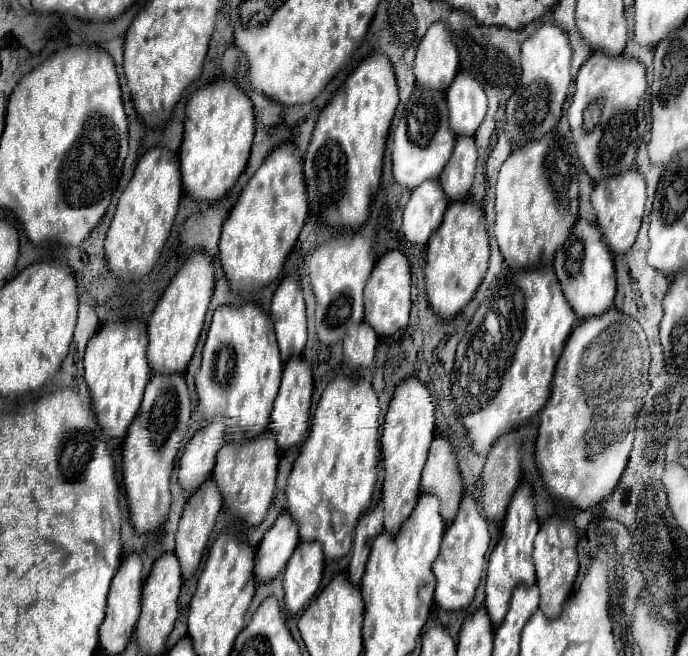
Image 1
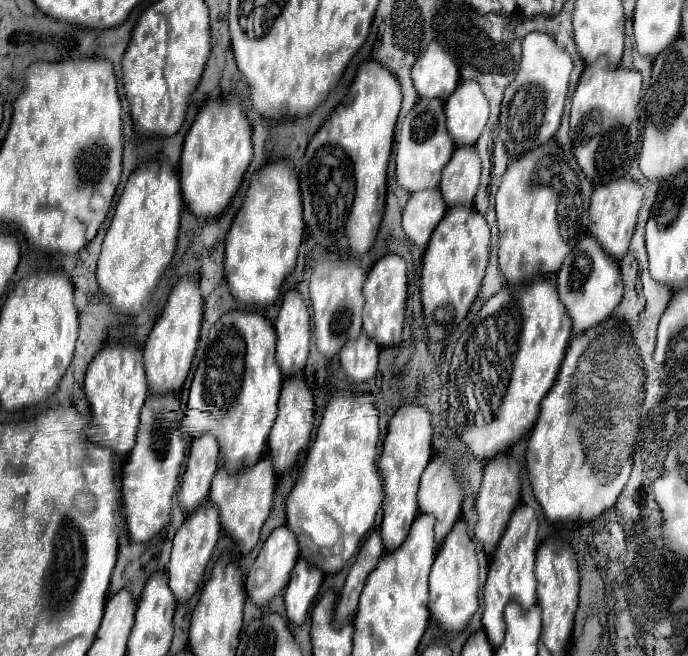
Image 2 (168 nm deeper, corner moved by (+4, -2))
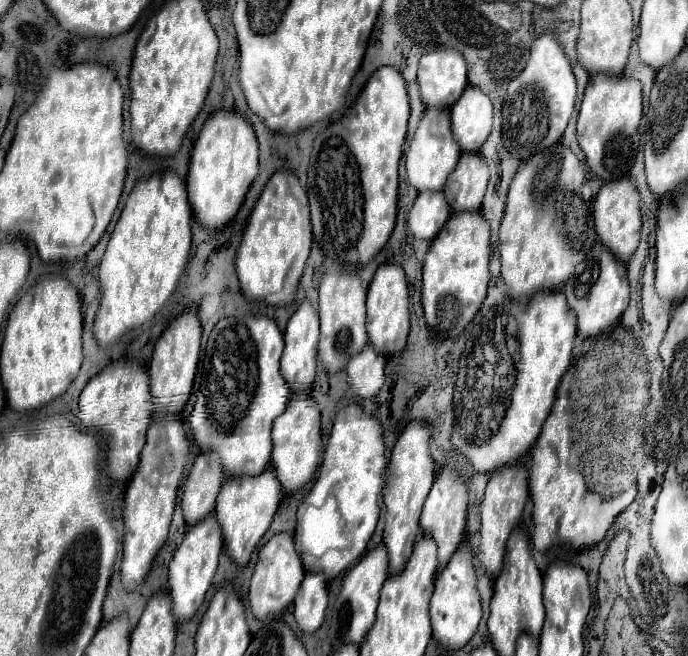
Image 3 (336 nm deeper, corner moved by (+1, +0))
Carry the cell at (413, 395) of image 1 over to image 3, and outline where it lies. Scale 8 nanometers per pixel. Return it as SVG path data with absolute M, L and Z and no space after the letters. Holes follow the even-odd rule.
M410 422L406 426L406 430L400 434L392 456L390 456L390 464L388 464L388 478L386 478L386 486L384 486L384 546L388 550L388 572L390 574L400 574L400 570L404 570L414 542L420 534L420 526L418 526L418 518L424 506L424 500L432 488L434 476L436 476L436 466L434 460L430 456L430 428L426 422Z

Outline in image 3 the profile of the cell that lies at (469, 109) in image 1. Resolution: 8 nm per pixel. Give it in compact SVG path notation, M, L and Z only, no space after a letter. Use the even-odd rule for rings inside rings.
M468 86L452 106L452 134L464 152L478 152L492 128L492 102L474 86Z

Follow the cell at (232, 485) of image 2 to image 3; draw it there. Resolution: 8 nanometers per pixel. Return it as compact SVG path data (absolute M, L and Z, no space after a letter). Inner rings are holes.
M266 470L258 476L240 476L238 482L236 478L230 478L216 500L216 518L222 528L222 538L224 538L224 548L226 554L238 564L246 566L250 562L250 556L258 544L258 540L264 536L268 526L272 524L274 512L282 500L282 488L272 470Z

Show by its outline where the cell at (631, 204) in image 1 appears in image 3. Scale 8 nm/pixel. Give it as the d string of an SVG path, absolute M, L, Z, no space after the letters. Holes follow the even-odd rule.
M612 180L604 184L594 200L594 224L596 224L596 234L600 236L602 244L620 258L620 262L626 262L638 242L640 242L640 230L642 230L642 216L640 216L640 196L636 186L628 180Z

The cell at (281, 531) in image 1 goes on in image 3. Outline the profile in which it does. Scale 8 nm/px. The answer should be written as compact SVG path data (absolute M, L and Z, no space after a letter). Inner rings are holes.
M288 532L276 534L274 538L270 538L258 556L256 562L256 570L250 582L250 592L248 592L248 600L250 600L250 610L256 618L264 618L268 614L280 614L284 612L296 596L296 590L300 588L300 582L304 578L304 568L302 568L302 560L300 554L294 548L294 538Z

